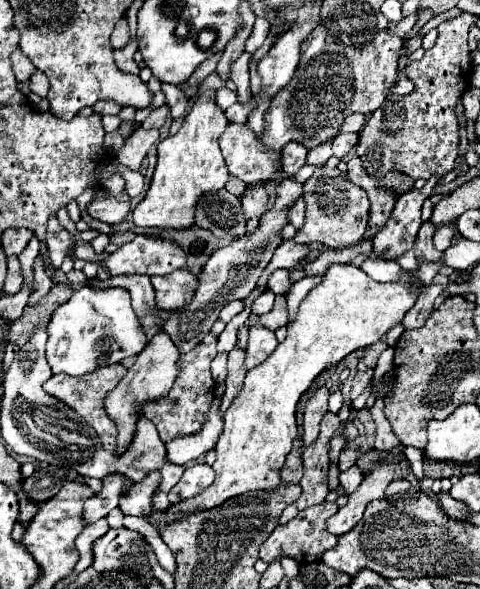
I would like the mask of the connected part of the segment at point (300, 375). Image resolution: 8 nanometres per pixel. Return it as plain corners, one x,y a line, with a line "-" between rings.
333,264
327,268
325,280
301,302
297,320
287,324
287,338
263,364
247,372
241,392
225,412
225,428
215,446
217,462
213,464
213,484
199,498
171,504
167,518
169,524
185,514
221,506
225,500
249,490
269,492
279,486
279,470
297,438
295,406
301,394
325,368
337,364
357,348
379,342
381,336
397,326
415,306
415,290
423,288
423,282
415,270
401,272
407,282
399,280
381,284
353,264

